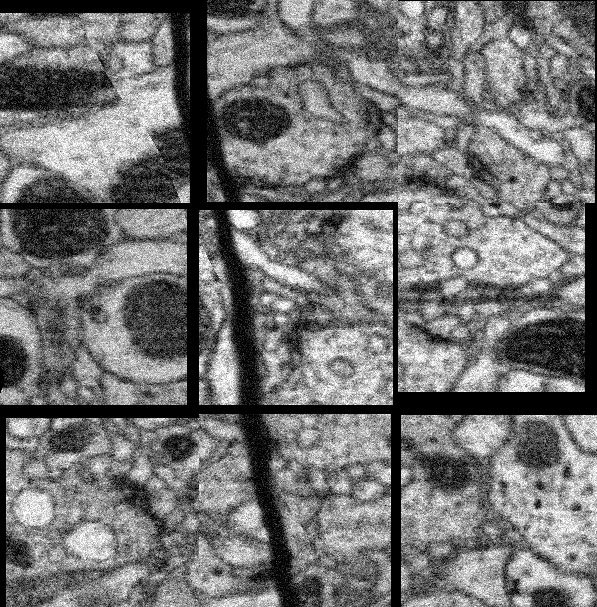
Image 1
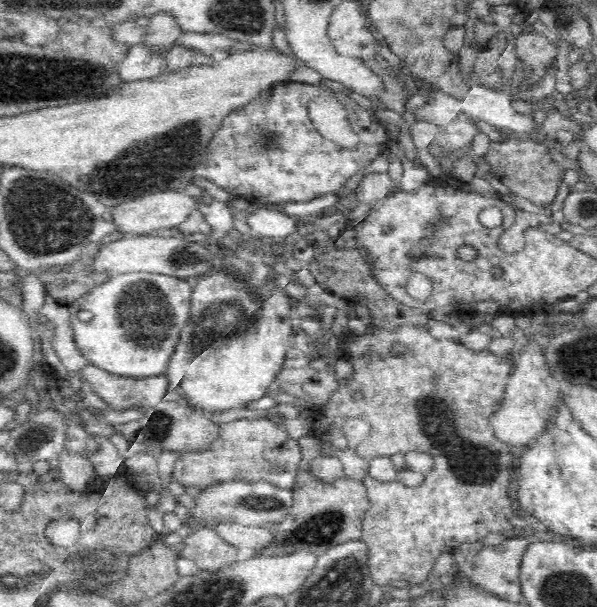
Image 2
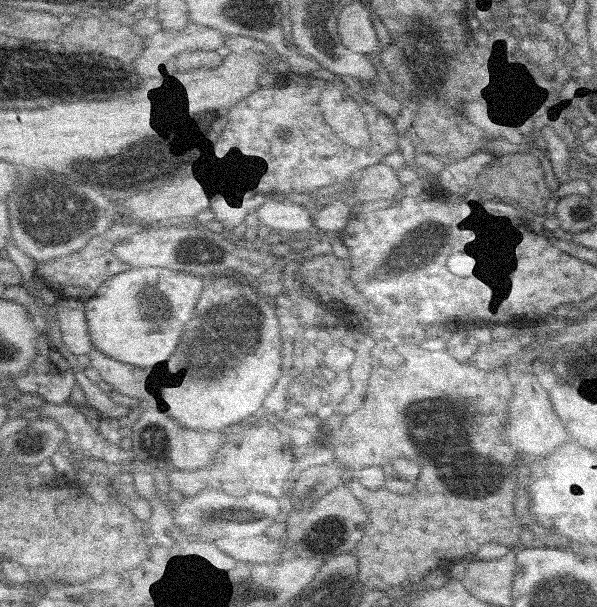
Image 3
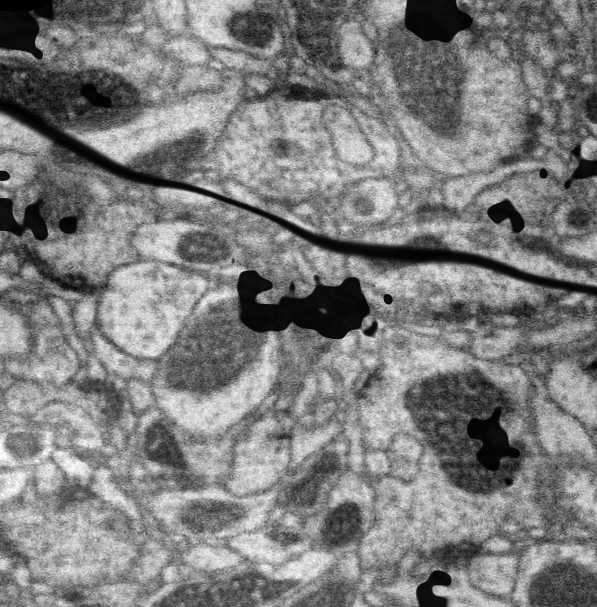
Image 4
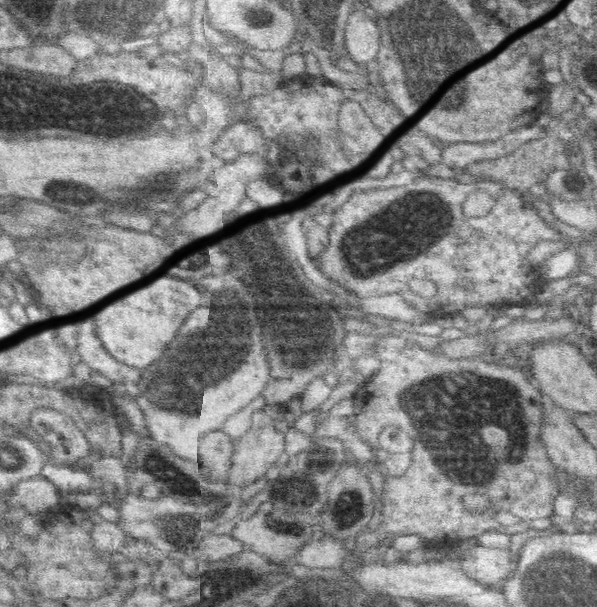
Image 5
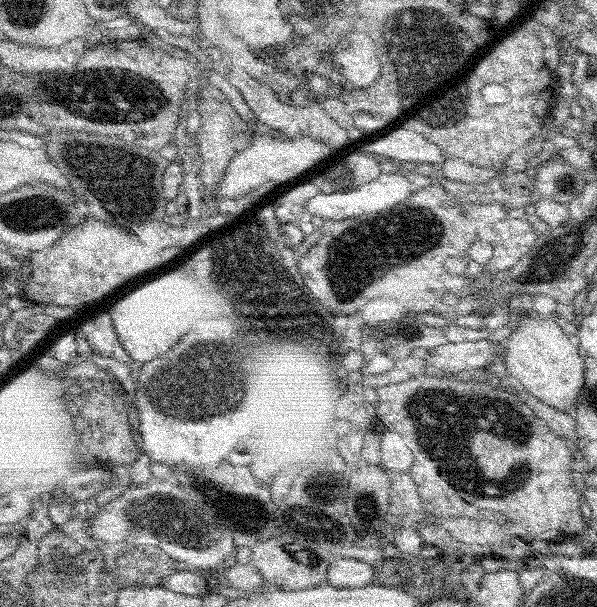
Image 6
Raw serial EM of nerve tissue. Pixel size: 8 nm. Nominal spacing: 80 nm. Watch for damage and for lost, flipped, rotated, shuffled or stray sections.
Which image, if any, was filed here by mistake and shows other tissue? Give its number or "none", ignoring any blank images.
none

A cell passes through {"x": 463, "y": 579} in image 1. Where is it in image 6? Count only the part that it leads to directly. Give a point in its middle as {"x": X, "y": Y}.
{"x": 500, "y": 593}

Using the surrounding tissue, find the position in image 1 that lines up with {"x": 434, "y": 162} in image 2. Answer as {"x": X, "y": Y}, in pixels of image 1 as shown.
{"x": 407, "y": 164}

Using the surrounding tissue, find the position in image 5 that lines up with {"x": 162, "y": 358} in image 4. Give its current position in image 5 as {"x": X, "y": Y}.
{"x": 153, "y": 367}

